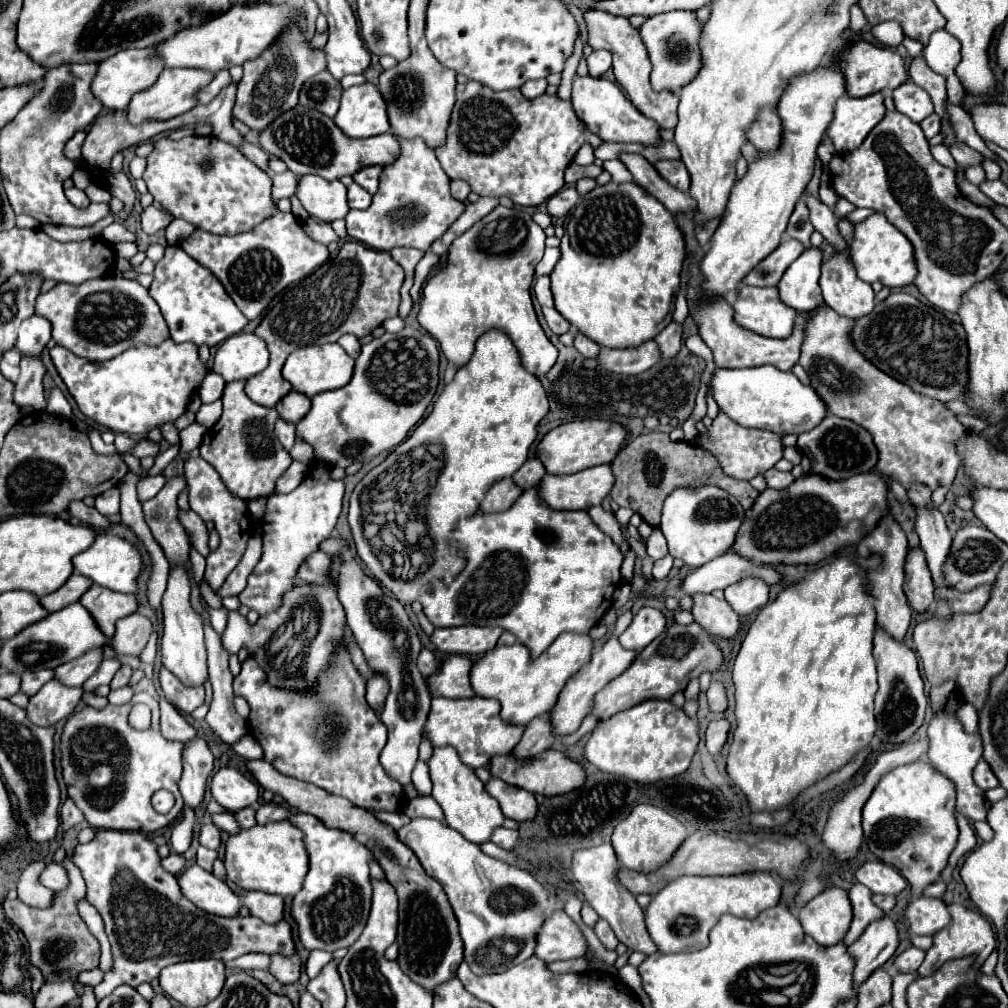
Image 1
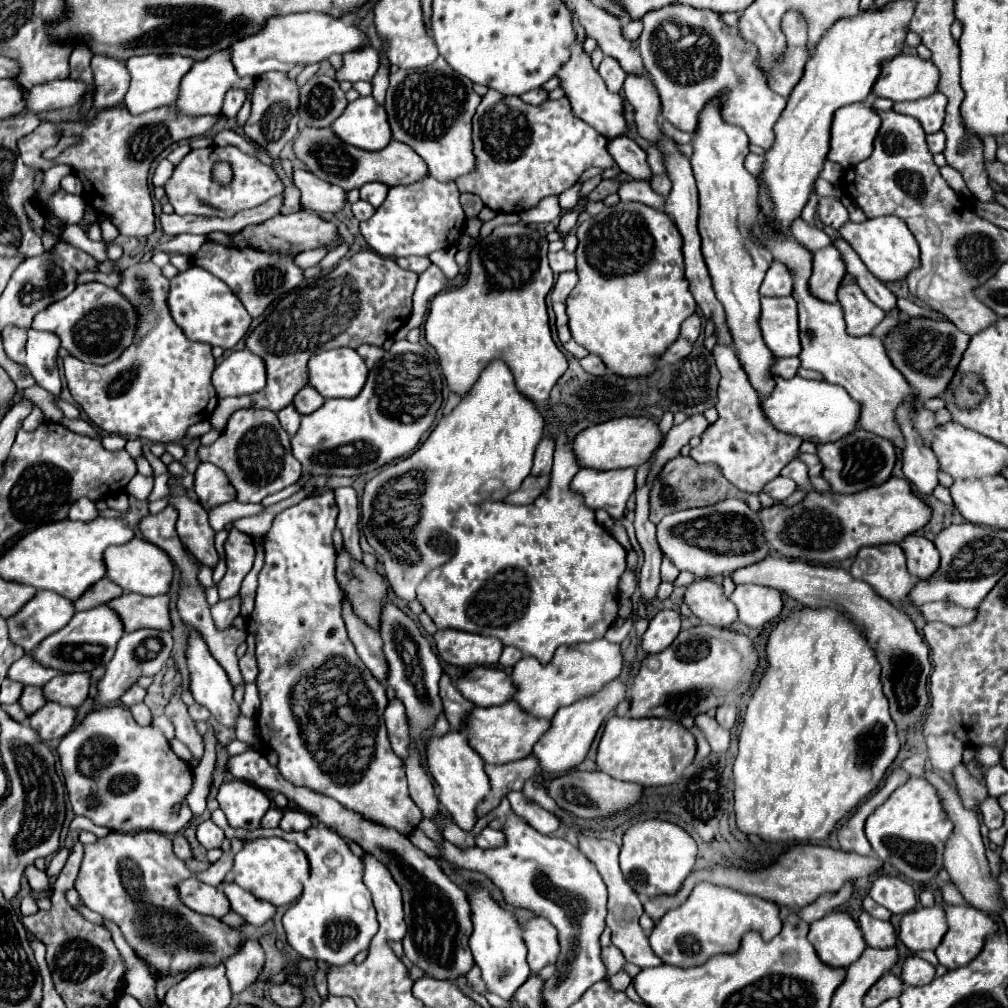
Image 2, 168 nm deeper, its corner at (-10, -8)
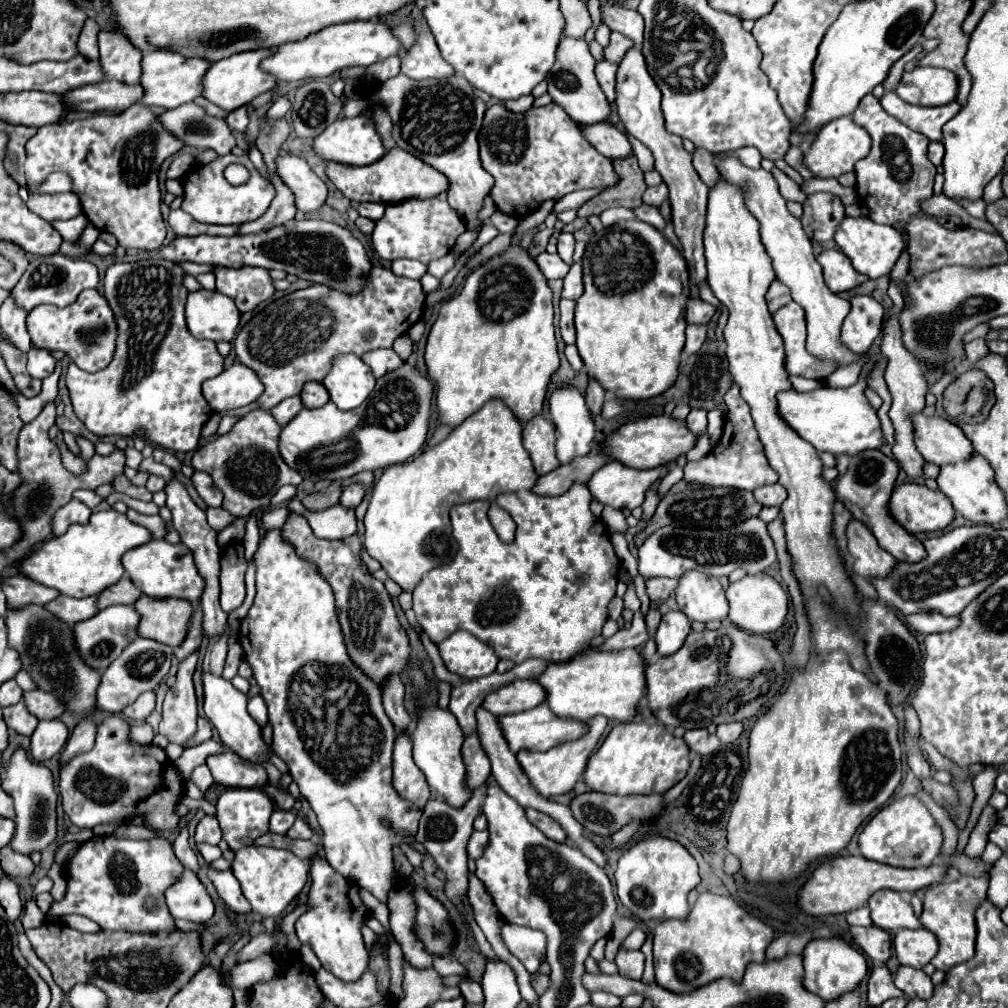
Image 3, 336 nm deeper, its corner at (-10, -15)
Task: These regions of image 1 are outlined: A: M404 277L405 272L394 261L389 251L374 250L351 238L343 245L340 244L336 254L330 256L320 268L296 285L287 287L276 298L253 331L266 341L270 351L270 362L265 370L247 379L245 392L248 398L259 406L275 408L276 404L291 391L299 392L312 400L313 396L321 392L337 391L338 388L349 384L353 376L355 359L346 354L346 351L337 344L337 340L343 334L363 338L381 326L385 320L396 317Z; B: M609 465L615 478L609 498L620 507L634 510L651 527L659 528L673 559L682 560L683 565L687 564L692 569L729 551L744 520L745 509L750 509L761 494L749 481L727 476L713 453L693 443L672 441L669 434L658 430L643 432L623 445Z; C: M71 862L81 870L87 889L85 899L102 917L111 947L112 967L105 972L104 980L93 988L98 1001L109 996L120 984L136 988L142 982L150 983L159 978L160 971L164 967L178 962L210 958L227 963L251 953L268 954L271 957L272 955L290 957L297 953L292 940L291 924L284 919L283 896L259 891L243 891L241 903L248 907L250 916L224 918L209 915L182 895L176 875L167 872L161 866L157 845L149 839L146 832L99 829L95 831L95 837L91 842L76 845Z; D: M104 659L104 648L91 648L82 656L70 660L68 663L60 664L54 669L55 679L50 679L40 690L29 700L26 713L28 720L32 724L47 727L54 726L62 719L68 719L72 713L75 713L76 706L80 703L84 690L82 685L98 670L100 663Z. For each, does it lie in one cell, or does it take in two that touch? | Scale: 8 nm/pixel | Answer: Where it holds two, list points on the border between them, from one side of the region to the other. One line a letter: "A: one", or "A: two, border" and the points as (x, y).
A: two, border (336, 343), (321, 342), (298, 346), (287, 357), (280, 373), (292, 390)
B: two, border (745, 508), (718, 485), (681, 485), (663, 501), (659, 527)
C: two, border (251, 915), (255, 915), (270, 924), (284, 919)
D: two, border (55, 679), (57, 678), (67, 685), (81, 687)

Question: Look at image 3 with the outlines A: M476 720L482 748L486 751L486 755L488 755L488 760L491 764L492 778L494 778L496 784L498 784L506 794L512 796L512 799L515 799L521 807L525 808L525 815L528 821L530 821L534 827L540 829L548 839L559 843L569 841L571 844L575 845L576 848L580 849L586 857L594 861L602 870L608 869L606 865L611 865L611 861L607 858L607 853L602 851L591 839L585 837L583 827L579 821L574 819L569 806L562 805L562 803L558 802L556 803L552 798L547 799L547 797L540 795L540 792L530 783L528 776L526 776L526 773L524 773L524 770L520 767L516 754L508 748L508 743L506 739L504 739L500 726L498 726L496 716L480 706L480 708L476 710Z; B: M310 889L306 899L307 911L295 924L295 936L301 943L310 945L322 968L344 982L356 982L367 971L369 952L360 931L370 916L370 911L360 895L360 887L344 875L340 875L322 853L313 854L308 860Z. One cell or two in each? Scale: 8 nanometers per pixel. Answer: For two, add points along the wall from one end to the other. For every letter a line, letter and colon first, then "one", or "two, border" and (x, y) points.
A: two, border (525, 808), (535, 808), (551, 816), (565, 832), (568, 840)
B: one

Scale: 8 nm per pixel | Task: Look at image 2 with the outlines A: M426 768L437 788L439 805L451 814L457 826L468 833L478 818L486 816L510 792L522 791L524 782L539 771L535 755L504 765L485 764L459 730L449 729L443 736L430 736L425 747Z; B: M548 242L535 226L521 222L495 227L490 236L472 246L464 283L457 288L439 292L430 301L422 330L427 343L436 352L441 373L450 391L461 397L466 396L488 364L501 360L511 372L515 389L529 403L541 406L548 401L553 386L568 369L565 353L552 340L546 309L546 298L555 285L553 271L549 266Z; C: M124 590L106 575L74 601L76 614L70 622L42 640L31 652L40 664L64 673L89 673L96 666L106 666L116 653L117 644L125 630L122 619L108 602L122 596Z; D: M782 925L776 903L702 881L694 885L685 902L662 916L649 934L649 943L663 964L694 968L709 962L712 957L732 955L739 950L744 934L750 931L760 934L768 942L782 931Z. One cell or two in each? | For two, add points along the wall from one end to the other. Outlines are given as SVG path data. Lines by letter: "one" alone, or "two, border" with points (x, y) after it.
A: two, border (485, 764), (484, 771), (488, 776), (490, 792), (476, 805), (475, 815), (477, 818)
B: one
C: two, border (107, 604), (103, 603), (89, 609), (77, 611)
D: one

